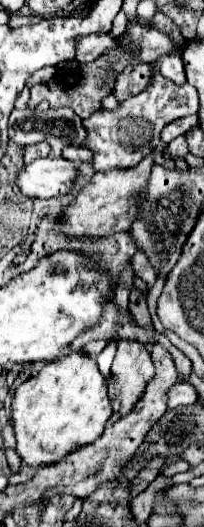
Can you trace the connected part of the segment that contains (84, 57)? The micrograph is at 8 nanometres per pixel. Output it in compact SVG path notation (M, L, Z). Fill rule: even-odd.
M108 33L108 35L86 35L86 37L78 37L78 49L76 49L76 61L78 63L90 63L96 57L104 55L106 51L114 49L116 39Z

